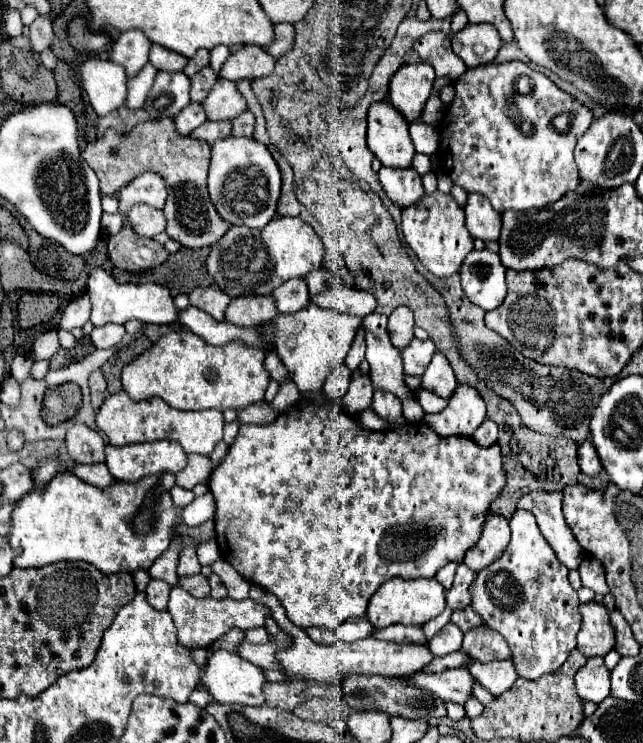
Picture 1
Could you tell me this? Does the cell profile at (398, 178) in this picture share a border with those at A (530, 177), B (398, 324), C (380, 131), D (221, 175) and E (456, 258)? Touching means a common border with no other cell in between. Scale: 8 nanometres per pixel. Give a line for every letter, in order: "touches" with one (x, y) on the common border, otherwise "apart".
A: apart
B: apart
C: touches (395, 167)
D: apart
E: touches (415, 202)

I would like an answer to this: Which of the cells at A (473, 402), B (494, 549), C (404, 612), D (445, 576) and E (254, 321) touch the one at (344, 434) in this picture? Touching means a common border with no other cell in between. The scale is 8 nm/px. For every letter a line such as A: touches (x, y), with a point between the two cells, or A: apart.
A: touches (446, 435)
B: touches (479, 538)
C: touches (388, 581)
D: touches (444, 566)
E: apart

